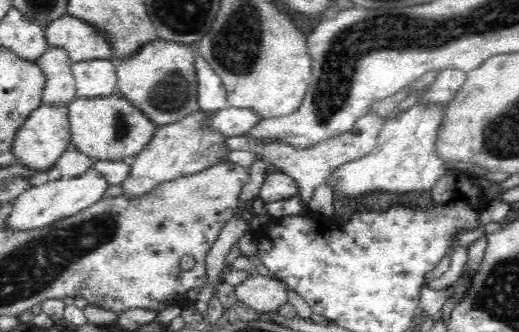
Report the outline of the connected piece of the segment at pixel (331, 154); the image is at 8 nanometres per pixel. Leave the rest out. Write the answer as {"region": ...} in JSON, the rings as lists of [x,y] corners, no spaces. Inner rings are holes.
{"region":[[[370,112],[360,116],[352,130],[301,149],[290,145],[290,143],[278,141],[278,139],[268,139],[266,142],[260,142],[256,137],[248,137],[248,135],[228,137],[224,145],[228,146],[228,150],[252,152],[252,154],[258,155],[263,162],[277,168],[280,173],[287,174],[288,177],[293,178],[296,185],[299,186],[300,199],[307,205],[312,198],[312,194],[314,194],[314,190],[320,184],[326,183],[328,178],[331,178],[332,174],[340,169],[340,166],[359,160],[374,150],[373,148],[376,146],[377,138],[385,120],[385,117]]]}

